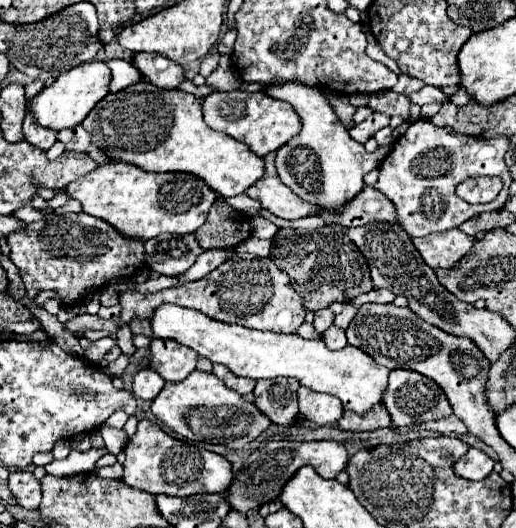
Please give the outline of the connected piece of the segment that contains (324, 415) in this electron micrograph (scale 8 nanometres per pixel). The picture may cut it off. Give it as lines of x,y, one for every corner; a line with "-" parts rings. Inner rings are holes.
306,387
298,389
298,407
304,419
316,425
334,425
342,417
342,403
334,395
316,393

